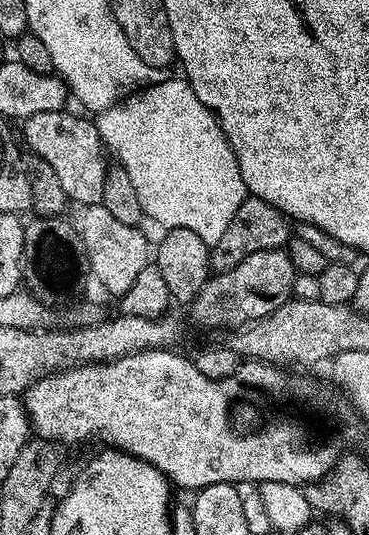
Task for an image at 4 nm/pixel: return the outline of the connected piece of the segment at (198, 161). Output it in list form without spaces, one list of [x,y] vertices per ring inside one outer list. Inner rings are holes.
[[[170,77],[145,87],[99,112],[94,122],[105,148],[114,159],[116,154],[115,162],[130,173],[130,181],[134,181],[134,189],[138,189],[138,201],[145,216],[161,223],[161,228],[190,229],[198,233],[202,241],[214,245],[222,233],[226,233],[226,225],[234,221],[234,213],[238,213],[242,201],[249,198],[248,186],[242,181],[242,169],[238,169],[234,149],[228,143],[220,122],[209,107],[198,101],[198,93],[194,93],[183,77]]]

